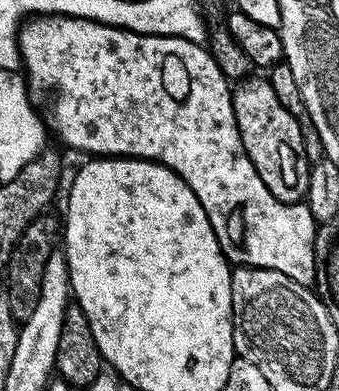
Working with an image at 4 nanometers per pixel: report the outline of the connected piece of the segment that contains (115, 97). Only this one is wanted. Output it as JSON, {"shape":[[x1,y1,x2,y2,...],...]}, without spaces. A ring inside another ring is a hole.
{"shape":[[33,16,25,20,19,29,20,59,30,100,38,110,45,126,56,132,56,137,64,145,72,149,81,149,84,155,102,157,135,157,146,161,157,161,173,169,180,178,198,195,198,203,202,203,202,211,210,219,210,227,214,227,214,235,218,235,218,243,224,256,233,266,249,265,270,271,282,271,282,275,290,275,294,283,302,283,309,287,316,283,316,231,318,223,309,211,307,204,280,201,262,183,258,171,254,171,254,163,250,163,250,155,246,155,246,147,242,147,242,139,238,131,238,123,234,119,232,106,232,89,227,77,222,75,218,63,214,63,212,54,204,45,196,45,181,37,159,37,153,33,136,33,118,25,103,25,100,21,91,21,85,17,66,16]]}

